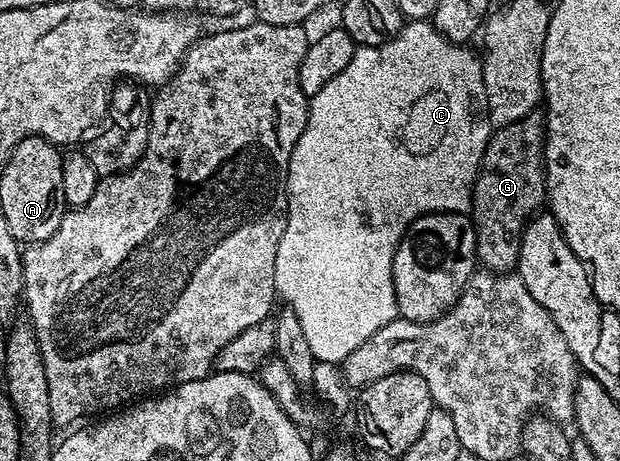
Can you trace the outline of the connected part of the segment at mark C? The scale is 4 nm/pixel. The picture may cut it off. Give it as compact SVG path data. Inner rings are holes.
M411 20L403 23L398 35L380 46L355 47L352 62L320 90L320 94L309 97L310 113L304 126L304 134L296 142L292 150L292 158L288 166L286 179L286 201L288 202L288 218L284 226L284 238L280 238L280 250L276 250L276 278L274 291L281 303L294 311L300 318L300 327L304 329L304 339L311 348L315 361L319 365L341 365L342 361L352 354L352 350L360 350L376 330L388 326L388 322L399 319L396 306L396 290L392 278L392 262L402 241L406 227L417 216L427 212L457 212L466 214L471 211L474 202L474 183L478 171L482 169L484 150L490 141L492 125L488 114L488 94L484 90L484 74L481 59L474 57L473 47L454 44L444 38L434 28L430 20Z

